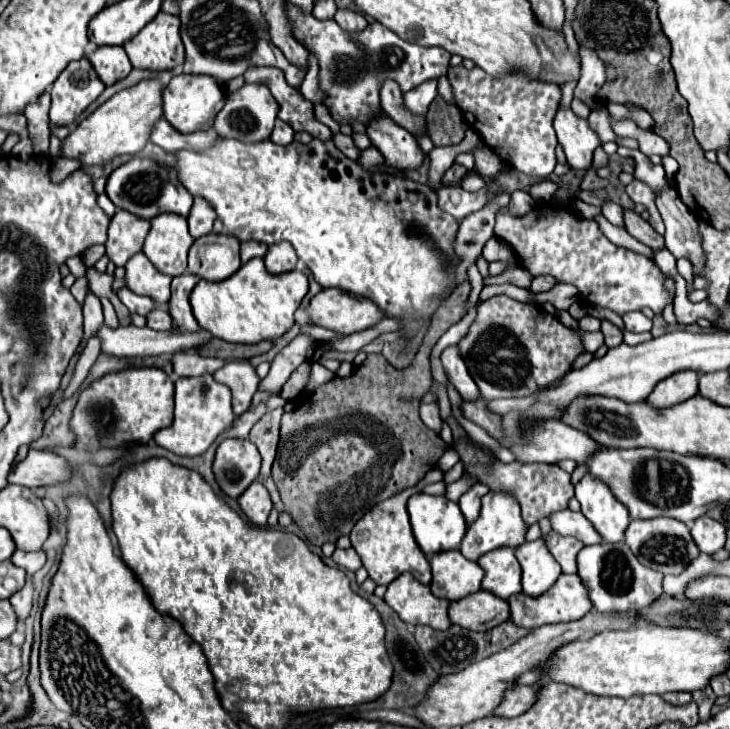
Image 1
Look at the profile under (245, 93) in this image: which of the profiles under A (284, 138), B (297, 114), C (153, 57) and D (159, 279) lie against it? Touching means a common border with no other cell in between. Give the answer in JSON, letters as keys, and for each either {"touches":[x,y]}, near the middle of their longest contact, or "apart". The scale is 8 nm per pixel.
{"A":{"touches":[272,129]},"B":{"touches":[270,92]},"C":"apart","D":"apart"}

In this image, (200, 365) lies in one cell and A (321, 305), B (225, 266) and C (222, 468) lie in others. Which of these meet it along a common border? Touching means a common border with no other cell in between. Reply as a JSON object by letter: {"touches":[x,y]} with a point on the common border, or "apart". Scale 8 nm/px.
{"A":"apart","B":"apart","C":"apart"}

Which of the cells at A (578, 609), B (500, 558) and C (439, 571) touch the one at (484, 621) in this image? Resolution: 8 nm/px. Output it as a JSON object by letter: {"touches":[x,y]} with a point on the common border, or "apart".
{"A":{"touches":[509,608]},"B":{"touches":[493,593]},"C":{"touches":[466,595]}}

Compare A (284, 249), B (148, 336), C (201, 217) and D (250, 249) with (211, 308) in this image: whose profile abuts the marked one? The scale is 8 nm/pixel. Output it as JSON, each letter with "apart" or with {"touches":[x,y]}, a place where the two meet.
{"A":{"touches":[276,273]},"B":{"touches":[207,331]},"C":"apart","D":{"touches":[252,259]}}

